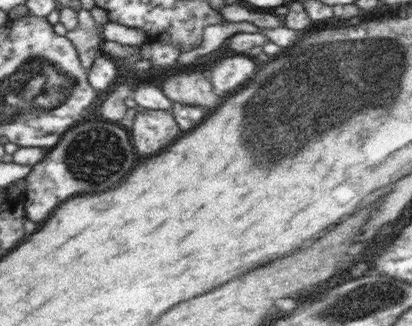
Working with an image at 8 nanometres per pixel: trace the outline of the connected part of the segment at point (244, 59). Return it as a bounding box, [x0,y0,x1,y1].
[207,53,259,94]

